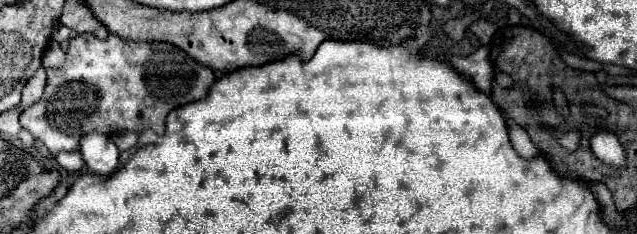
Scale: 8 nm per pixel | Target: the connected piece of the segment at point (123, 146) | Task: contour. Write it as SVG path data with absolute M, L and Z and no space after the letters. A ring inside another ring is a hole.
M125 131L115 139L115 144L120 152L135 147L138 143L138 134L135 132Z

